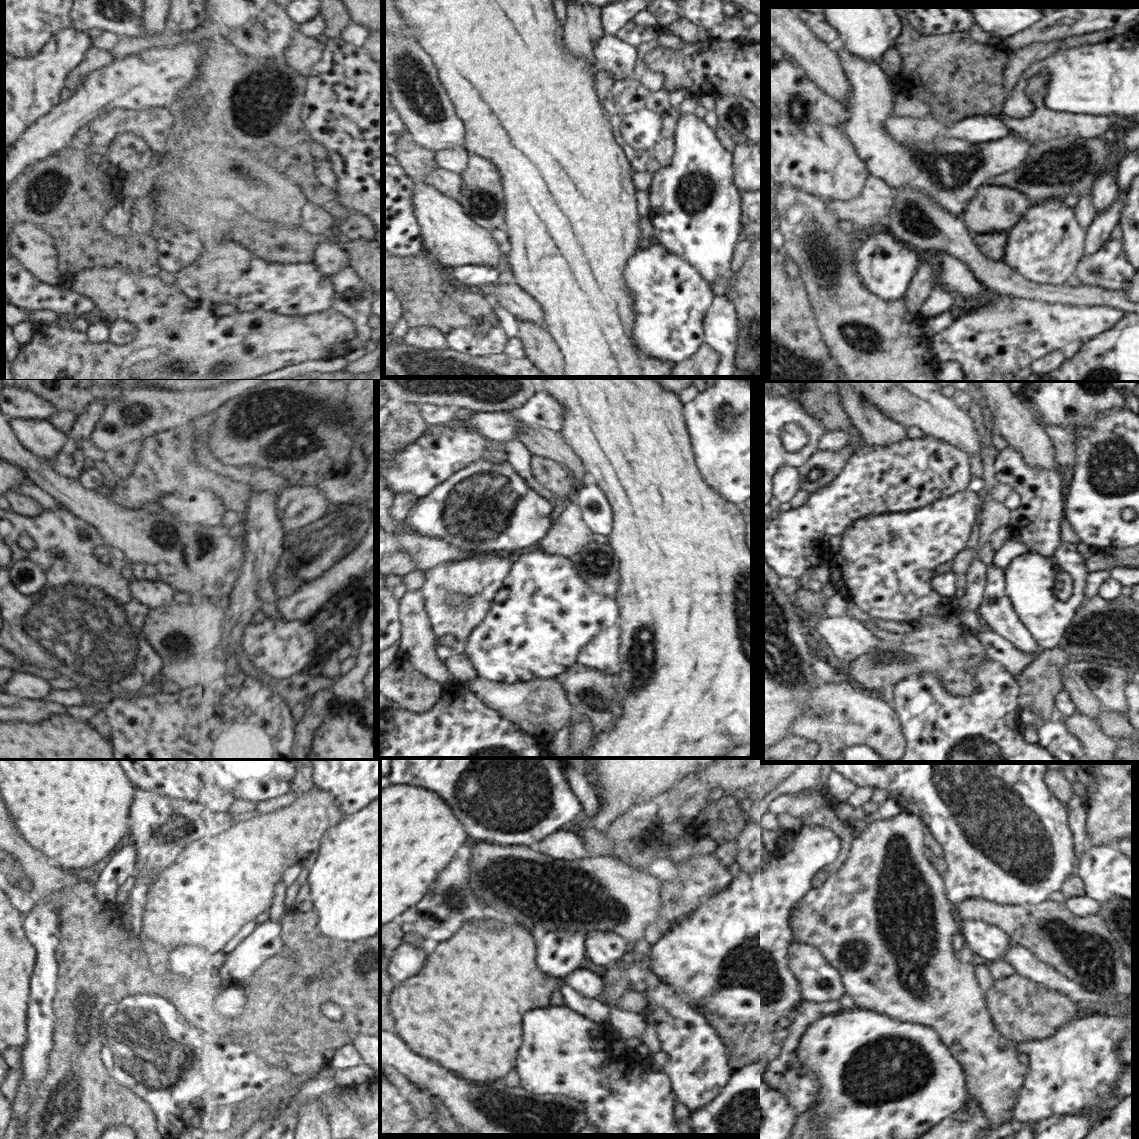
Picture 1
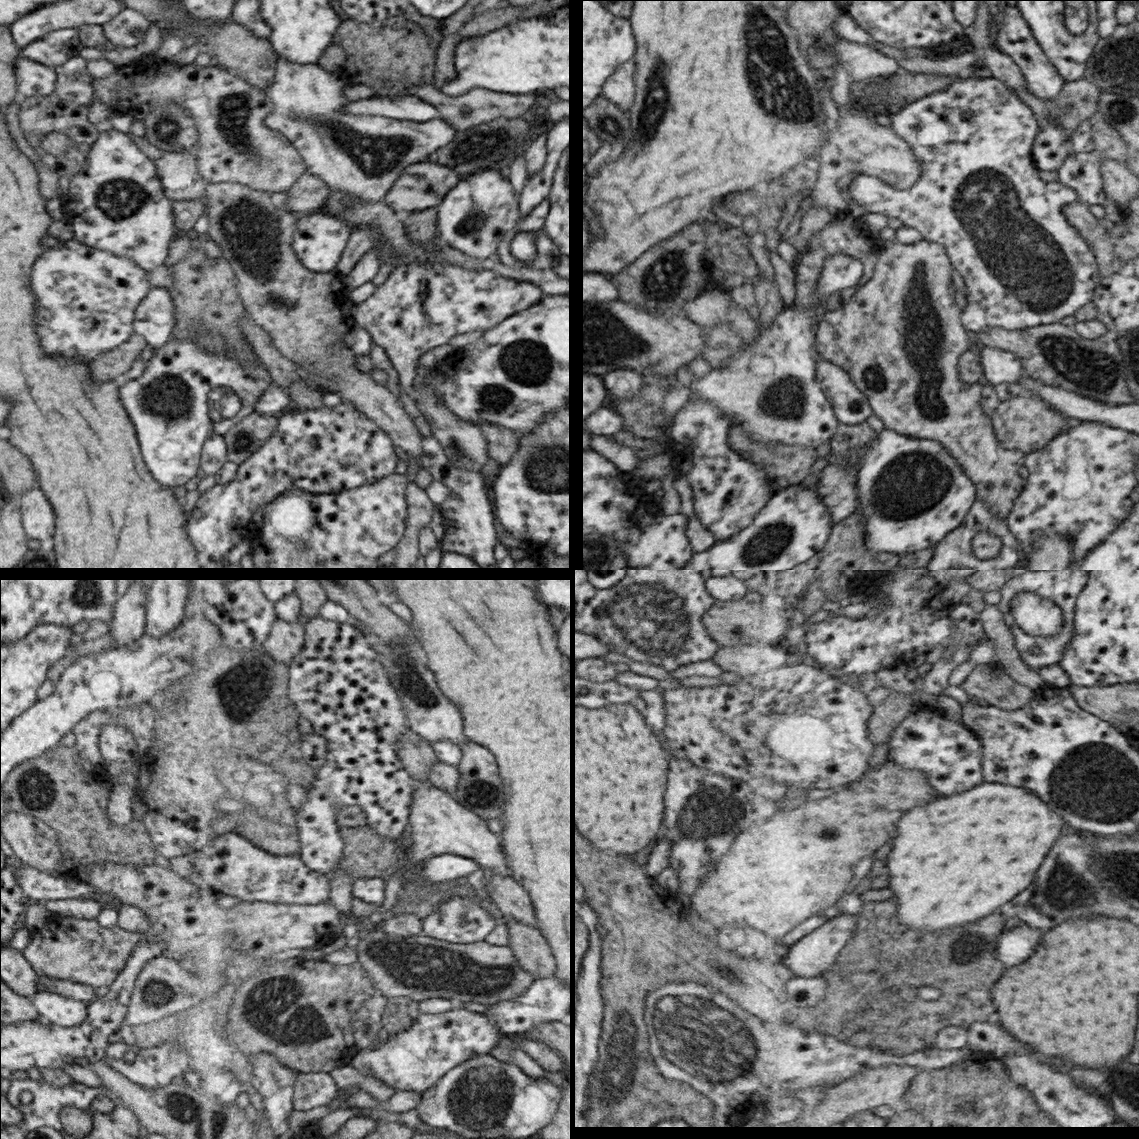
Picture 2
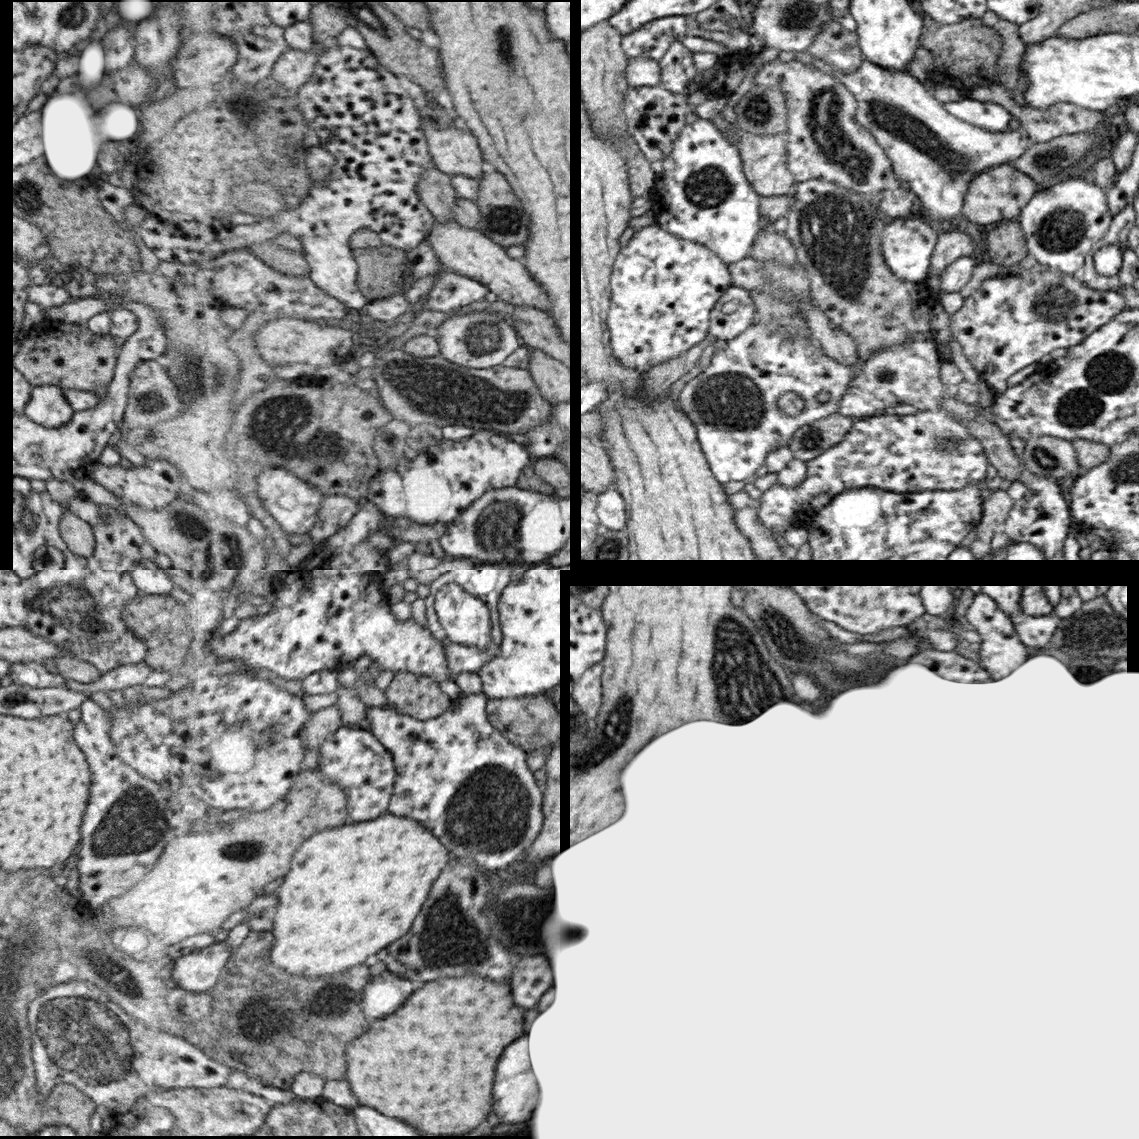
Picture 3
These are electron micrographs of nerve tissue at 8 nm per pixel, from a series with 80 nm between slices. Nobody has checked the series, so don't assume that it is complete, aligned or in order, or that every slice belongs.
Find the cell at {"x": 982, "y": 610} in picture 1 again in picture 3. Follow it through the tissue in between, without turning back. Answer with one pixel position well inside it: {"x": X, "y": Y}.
{"x": 1000, "y": 652}

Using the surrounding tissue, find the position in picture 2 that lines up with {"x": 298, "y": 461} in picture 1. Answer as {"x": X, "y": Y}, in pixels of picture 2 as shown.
{"x": 305, "y": 1048}

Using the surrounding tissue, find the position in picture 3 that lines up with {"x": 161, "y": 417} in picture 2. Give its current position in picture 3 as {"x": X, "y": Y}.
{"x": 722, "y": 415}

